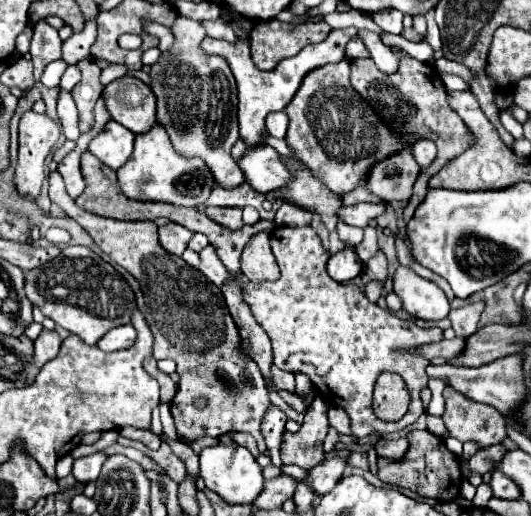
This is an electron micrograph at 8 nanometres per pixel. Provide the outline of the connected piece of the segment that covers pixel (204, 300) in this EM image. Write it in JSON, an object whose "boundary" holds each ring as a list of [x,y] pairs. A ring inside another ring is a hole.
{"boundary":[[[52,171],[48,181],[50,199],[60,205],[68,217],[78,221],[114,263],[122,265],[140,281],[146,301],[146,321],[154,335],[154,357],[176,361],[176,373],[182,377],[178,393],[170,401],[178,437],[190,445],[204,435],[220,437],[224,433],[244,431],[256,439],[260,453],[264,453],[266,443],[260,435],[260,421],[270,399],[260,369],[240,351],[240,333],[236,331],[236,323],[228,313],[220,289],[182,257],[170,255],[160,247],[154,221],[114,221],[92,215],[68,197],[58,171]],[[196,399],[206,399],[206,407],[198,409],[194,405]]]}

